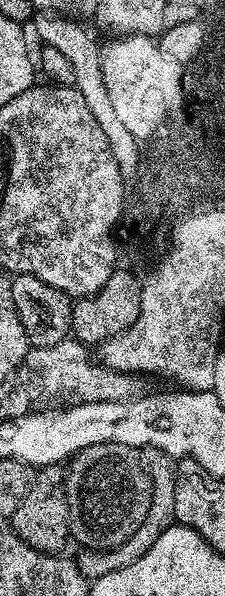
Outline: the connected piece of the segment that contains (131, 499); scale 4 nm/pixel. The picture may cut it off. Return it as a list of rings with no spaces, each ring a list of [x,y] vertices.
[[[93,444],[70,459],[65,470],[71,538],[88,550],[112,550],[141,528],[151,507],[151,475],[136,451],[125,444]]]

